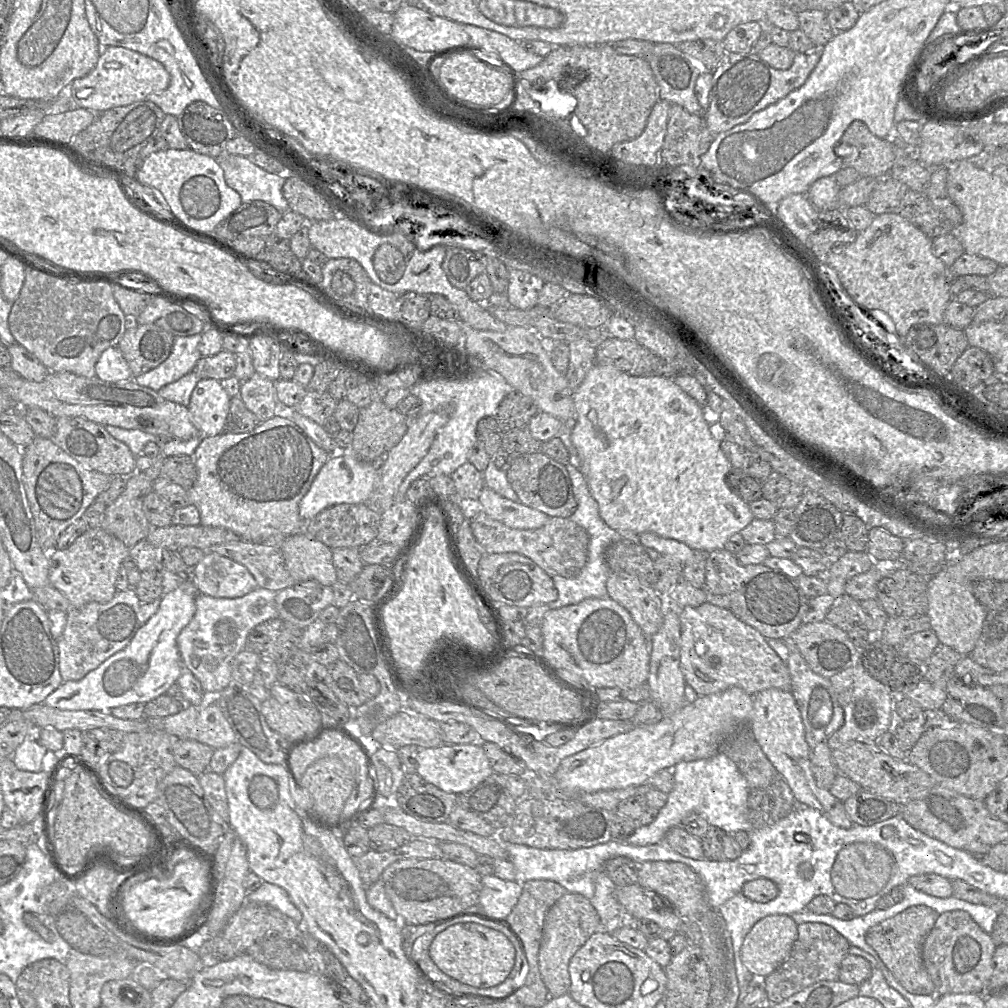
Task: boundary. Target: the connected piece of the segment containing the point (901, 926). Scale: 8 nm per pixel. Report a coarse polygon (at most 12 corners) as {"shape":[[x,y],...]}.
{"shape":[[912,906],[865,941],[911,994],[936,995],[923,963],[938,914]]}

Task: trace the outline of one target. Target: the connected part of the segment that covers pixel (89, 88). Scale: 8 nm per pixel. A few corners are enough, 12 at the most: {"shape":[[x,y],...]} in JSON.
{"shape":[[102,48],[69,87],[73,105],[96,114],[165,90],[157,60]]}

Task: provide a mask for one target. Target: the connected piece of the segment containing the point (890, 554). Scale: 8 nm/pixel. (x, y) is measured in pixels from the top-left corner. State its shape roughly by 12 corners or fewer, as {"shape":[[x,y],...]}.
{"shape":[[883,528],[868,530],[874,562],[901,561],[904,540]]}

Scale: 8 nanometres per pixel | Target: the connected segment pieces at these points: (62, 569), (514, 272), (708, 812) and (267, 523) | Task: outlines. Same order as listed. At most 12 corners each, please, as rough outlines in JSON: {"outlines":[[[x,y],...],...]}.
{"outlines":[[[89,528],[49,553],[50,585],[72,607],[108,603],[129,548]],[[508,269],[506,295],[511,307],[535,306],[545,282]],[[719,752],[676,764],[655,820],[619,840],[659,843],[689,814],[728,834],[756,827],[748,783]],[[288,415],[201,436],[202,526],[279,546],[330,456]]]}

